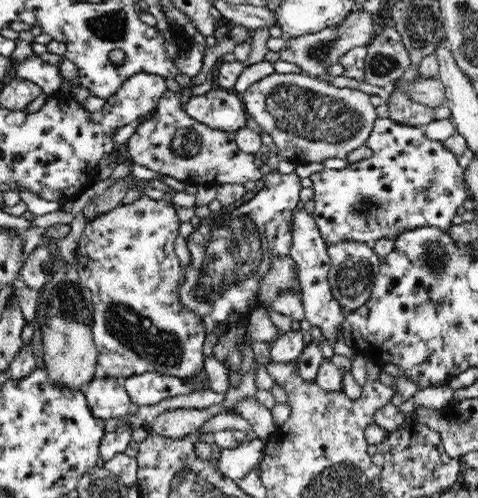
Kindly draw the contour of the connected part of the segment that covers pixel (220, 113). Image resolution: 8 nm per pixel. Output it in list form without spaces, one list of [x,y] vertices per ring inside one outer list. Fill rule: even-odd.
[[[211,90],[205,95],[191,96],[185,111],[198,122],[213,129],[235,132],[246,126],[248,114],[243,102],[231,90]]]

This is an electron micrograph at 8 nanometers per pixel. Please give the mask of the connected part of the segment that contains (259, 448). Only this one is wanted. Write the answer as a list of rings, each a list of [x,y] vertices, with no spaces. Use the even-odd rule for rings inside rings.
[[[260,438],[252,439],[244,442],[238,442],[238,446],[233,449],[222,449],[220,453],[220,458],[218,458],[218,469],[222,475],[238,482],[241,478],[244,478],[256,468],[259,464],[259,459],[263,455],[263,450],[265,447],[265,442]]]

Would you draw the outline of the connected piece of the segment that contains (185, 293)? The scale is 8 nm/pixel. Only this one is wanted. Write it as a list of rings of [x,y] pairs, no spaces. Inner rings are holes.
[[[269,170],[268,174],[263,175],[264,187],[261,190],[252,193],[241,206],[230,209],[230,214],[224,208],[216,214],[216,222],[208,217],[201,219],[200,226],[186,239],[192,260],[183,268],[184,282],[178,288],[178,300],[184,308],[204,321],[206,332],[218,332],[213,355],[229,368],[229,386],[238,387],[242,383],[238,370],[242,360],[240,346],[248,338],[247,316],[257,306],[262,278],[270,270],[270,250],[264,224],[273,220],[276,212],[296,210],[303,188],[300,179],[295,172],[281,174],[277,170]]]

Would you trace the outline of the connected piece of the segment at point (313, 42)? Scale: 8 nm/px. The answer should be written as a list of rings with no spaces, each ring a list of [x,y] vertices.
[[[357,7],[346,16],[346,20],[342,20],[336,26],[330,26],[330,28],[324,28],[324,30],[312,34],[291,37],[279,51],[279,60],[295,64],[307,76],[329,79],[331,76],[326,72],[329,65],[339,63],[338,60],[352,48],[368,46],[374,36],[374,16]]]

